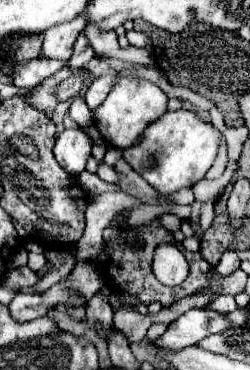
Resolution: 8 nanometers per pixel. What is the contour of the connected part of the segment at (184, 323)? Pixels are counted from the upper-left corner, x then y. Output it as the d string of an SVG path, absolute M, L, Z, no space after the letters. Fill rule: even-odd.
M189 310L183 316L179 316L175 322L171 322L167 332L157 340L153 340L153 344L163 350L183 350L187 346L197 344L205 336L215 332L225 332L227 328L229 324L219 312Z

